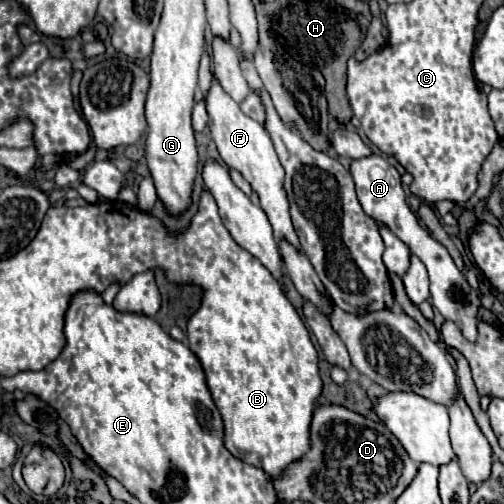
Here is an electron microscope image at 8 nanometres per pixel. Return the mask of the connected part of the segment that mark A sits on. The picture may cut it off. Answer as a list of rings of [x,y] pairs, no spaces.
[[[374,154],[362,160],[354,160],[352,162],[352,178],[356,184],[356,194],[358,194],[358,202],[362,206],[362,210],[374,218],[378,224],[388,226],[408,248],[410,252],[414,252],[424,266],[428,268],[430,274],[430,296],[432,296],[432,306],[446,318],[452,320],[462,336],[470,342],[476,342],[478,338],[478,322],[480,322],[480,306],[482,306],[482,298],[480,294],[464,280],[462,272],[456,268],[456,264],[452,262],[448,250],[432,240],[432,236],[418,224],[416,216],[412,214],[412,210],[408,208],[406,200],[404,200],[404,190],[402,190],[402,182],[400,182],[400,174],[394,166],[390,166],[382,156]]]

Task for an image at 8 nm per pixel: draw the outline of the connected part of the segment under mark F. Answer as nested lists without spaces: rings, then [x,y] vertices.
[[[212,78],[212,86],[204,100],[206,100],[206,112],[208,112],[208,128],[212,132],[212,138],[218,146],[222,160],[226,162],[228,168],[240,170],[242,176],[250,182],[252,190],[258,192],[260,206],[266,212],[266,216],[274,228],[274,238],[276,240],[286,238],[300,250],[298,236],[294,232],[290,212],[288,212],[286,192],[282,188],[282,164],[274,152],[274,144],[272,144],[270,136],[258,122],[254,122],[240,110],[240,104],[224,92],[224,88],[220,86],[220,82],[216,78]]]

